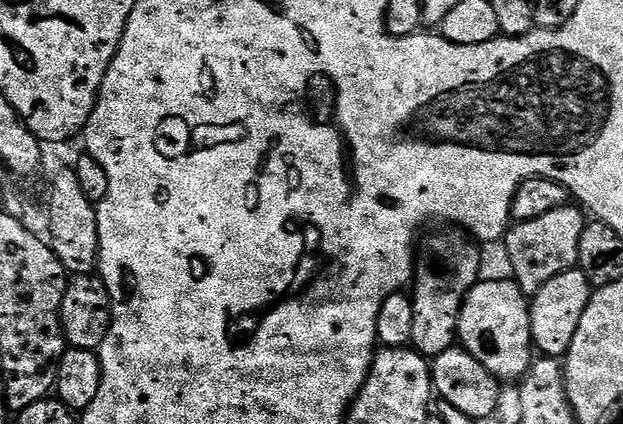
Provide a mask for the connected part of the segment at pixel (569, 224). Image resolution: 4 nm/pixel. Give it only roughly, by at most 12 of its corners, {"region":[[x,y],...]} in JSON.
{"region":[[565,204],[503,239],[526,296],[578,263],[586,225]]}

